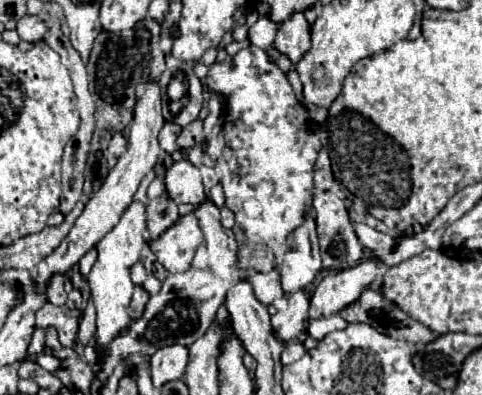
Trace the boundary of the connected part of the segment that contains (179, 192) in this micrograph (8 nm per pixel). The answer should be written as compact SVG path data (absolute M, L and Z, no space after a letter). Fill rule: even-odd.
M187 160L175 162L165 174L167 194L175 204L193 204L199 206L207 200L205 188L201 184L199 166L189 164Z

